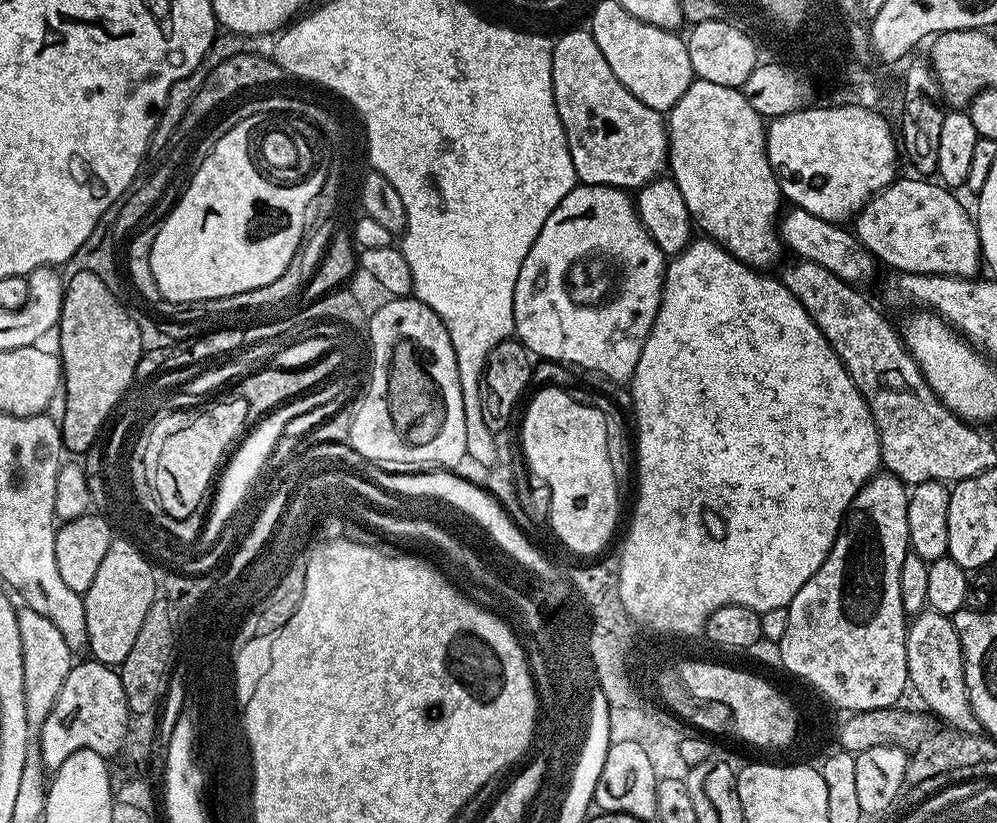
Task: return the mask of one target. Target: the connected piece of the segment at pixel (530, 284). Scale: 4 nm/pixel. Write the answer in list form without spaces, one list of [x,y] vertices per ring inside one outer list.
[[[577,183],[576,187],[570,190],[570,194],[566,194],[566,198],[562,198],[562,202],[554,210],[554,214],[550,214],[550,218],[546,218],[546,226],[542,226],[534,246],[530,246],[530,254],[526,254],[526,262],[522,262],[522,270],[518,270],[518,282],[514,286],[515,339],[521,340],[530,349],[531,355],[541,361],[559,361],[563,365],[568,362],[578,362],[586,370],[594,372],[597,377],[604,376],[605,381],[631,381],[634,370],[638,366],[638,358],[642,358],[642,346],[646,346],[646,338],[650,334],[650,330],[654,326],[654,318],[658,314],[660,299],[664,294],[665,271],[665,254],[640,221],[633,197],[622,188]]]

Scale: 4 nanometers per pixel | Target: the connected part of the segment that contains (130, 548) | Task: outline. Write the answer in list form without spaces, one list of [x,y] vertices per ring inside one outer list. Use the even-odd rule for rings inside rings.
[[[127,538],[113,539],[94,580],[82,593],[86,610],[87,651],[99,664],[118,666],[124,661],[134,646],[134,638],[138,638],[138,630],[142,630],[142,621],[150,606],[158,599],[158,576],[155,571],[152,573],[152,564],[148,560],[151,559]]]

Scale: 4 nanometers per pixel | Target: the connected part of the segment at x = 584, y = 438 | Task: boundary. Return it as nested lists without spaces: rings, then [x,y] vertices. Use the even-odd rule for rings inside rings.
[[[541,387],[536,397],[528,404],[528,409],[524,412],[524,429],[520,432],[520,440],[524,443],[524,456],[528,459],[527,471],[537,480],[544,480],[548,487],[548,520],[552,523],[552,532],[569,548],[572,552],[577,552],[580,556],[592,556],[595,552],[600,552],[608,544],[608,539],[616,532],[616,523],[620,520],[620,500],[622,494],[615,484],[614,470],[610,462],[608,453],[608,439],[606,438],[606,418],[604,413],[594,410],[594,406],[584,406],[579,402],[574,402],[568,390],[558,387]]]

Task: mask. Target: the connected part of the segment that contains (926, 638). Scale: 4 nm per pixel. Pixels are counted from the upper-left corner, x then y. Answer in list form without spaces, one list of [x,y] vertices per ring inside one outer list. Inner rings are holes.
[[[927,608],[911,619],[907,632],[907,672],[911,689],[916,690],[926,707],[948,723],[945,725],[959,732],[981,733],[980,723],[969,704],[964,656],[951,617]]]

